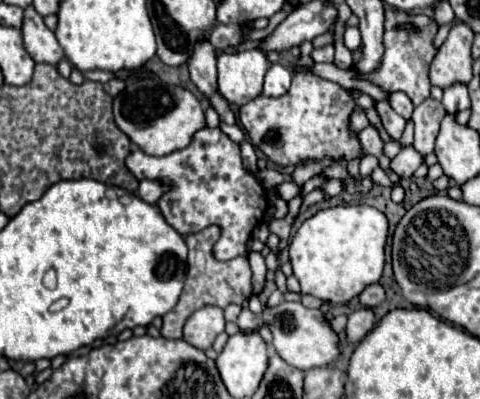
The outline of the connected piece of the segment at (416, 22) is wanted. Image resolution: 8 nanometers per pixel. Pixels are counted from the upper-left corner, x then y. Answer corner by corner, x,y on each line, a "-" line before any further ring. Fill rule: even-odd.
385,10
385,32
383,32
383,60
377,70
371,74
359,74
357,78
369,80
375,86
381,86
387,92
405,92
413,104
421,104
429,98
431,82
429,82
429,64
433,62
437,48
433,46
433,38
439,30
439,24
425,14
407,14
403,10

